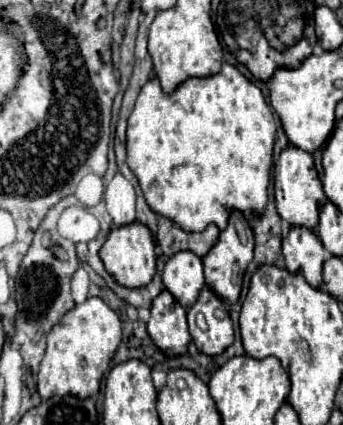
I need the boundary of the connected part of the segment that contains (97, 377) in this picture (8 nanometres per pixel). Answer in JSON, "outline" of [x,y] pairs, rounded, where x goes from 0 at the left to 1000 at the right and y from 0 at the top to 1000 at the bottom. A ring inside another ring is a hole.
{"outline":[[[259,699],[248,713],[190,736],[137,788],[137,826],[108,882],[108,915],[125,939],[155,929],[271,934],[289,925],[294,892],[353,807],[353,755],[341,736],[289,699]]]}

